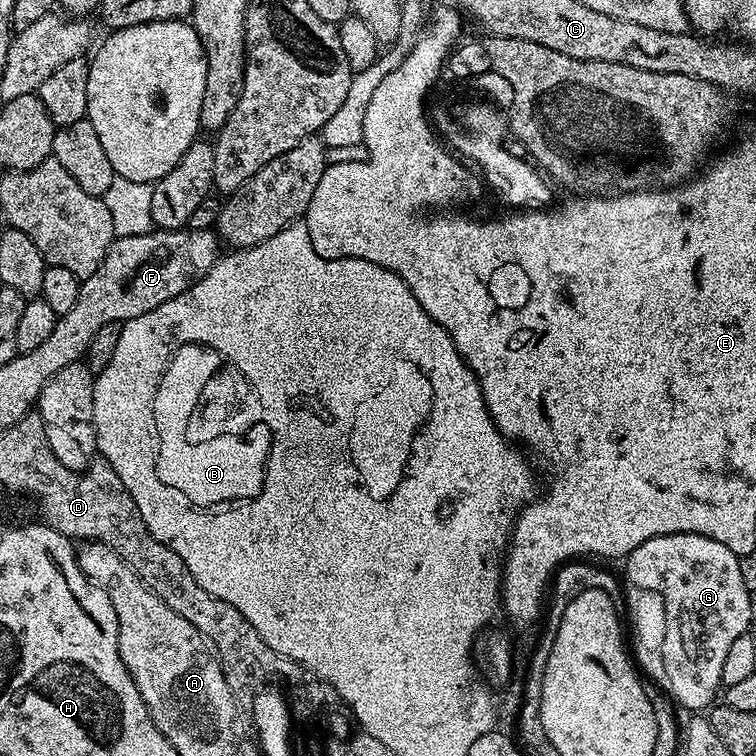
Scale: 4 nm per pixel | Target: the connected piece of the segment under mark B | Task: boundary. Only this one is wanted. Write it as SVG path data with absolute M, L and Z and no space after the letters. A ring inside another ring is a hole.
M177 348L169 356L166 370L163 372L159 384L155 388L154 402L152 403L152 421L155 426L157 440L162 440L162 456L160 456L160 481L164 485L176 489L186 498L194 498L196 502L208 502L219 500L220 497L239 496L254 493L260 486L261 465L264 463L265 449L268 448L268 431L259 427L258 432L249 437L249 440L232 440L232 450L228 451L227 443L216 444L214 449L205 447L189 448L184 444L184 423L185 417L192 409L193 400L196 399L197 392L203 387L205 380L211 376L213 368L216 366L216 356L212 352L200 350L200 348Z

